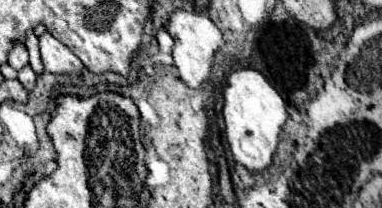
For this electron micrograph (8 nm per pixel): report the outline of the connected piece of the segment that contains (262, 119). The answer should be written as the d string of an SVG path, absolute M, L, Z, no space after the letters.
M241 67L227 75L227 85L223 89L223 119L225 135L231 145L231 153L237 163L249 171L261 171L271 163L277 149L279 131L287 121L286 100L277 89L265 79L265 75L253 67Z

